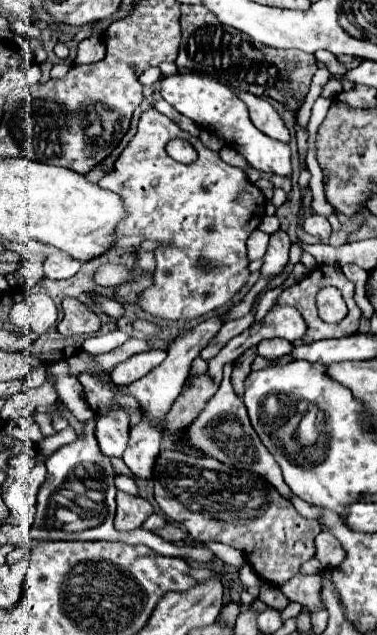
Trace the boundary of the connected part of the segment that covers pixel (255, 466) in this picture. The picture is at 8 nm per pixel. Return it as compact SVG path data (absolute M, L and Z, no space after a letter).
M229 362L224 366L223 380L218 392L208 400L208 406L204 406L204 410L196 416L196 422L192 422L192 426L188 426L188 442L192 442L192 446L196 446L196 450L200 450L202 456L216 458L218 462L224 462L226 466L236 466L240 470L260 474L284 498L290 498L292 490L282 480L282 472L280 472L278 462L272 458L272 454L268 454L268 448L260 442L260 436L256 434L256 430L252 428L252 424L248 420L246 406L244 406L242 398L238 398L232 390L230 376L233 365L234 362Z

